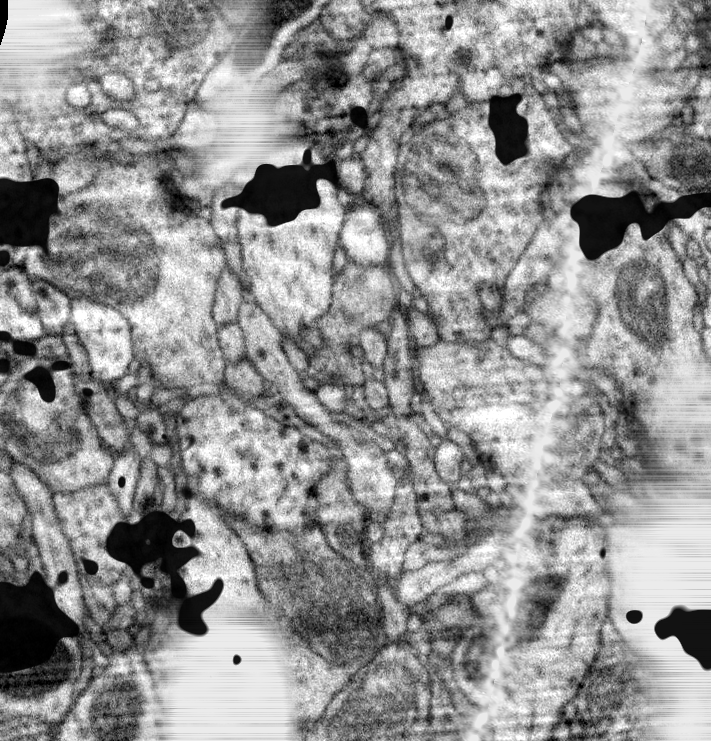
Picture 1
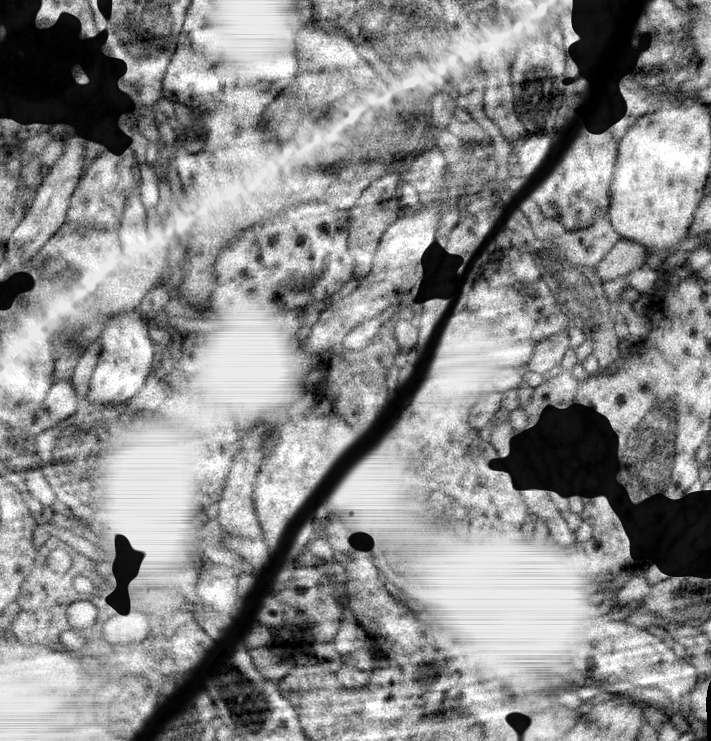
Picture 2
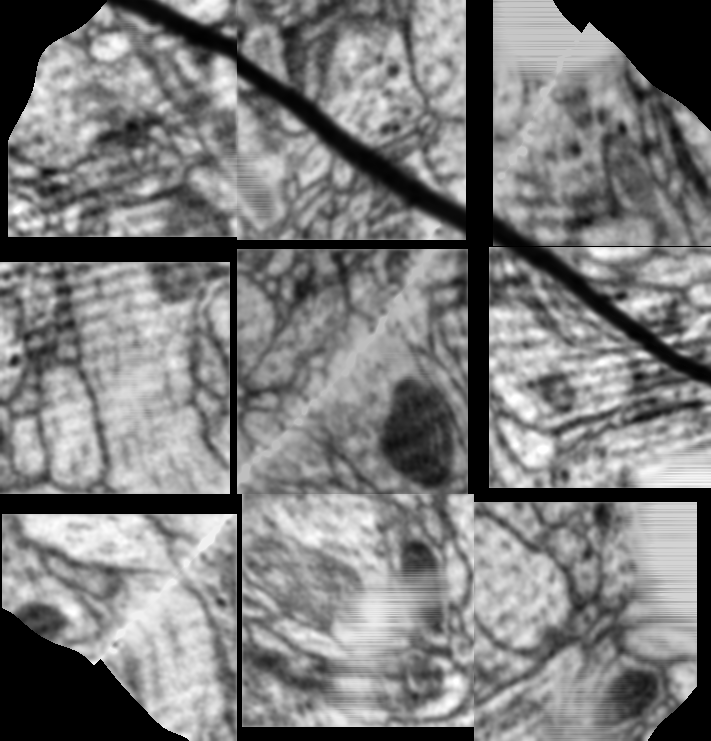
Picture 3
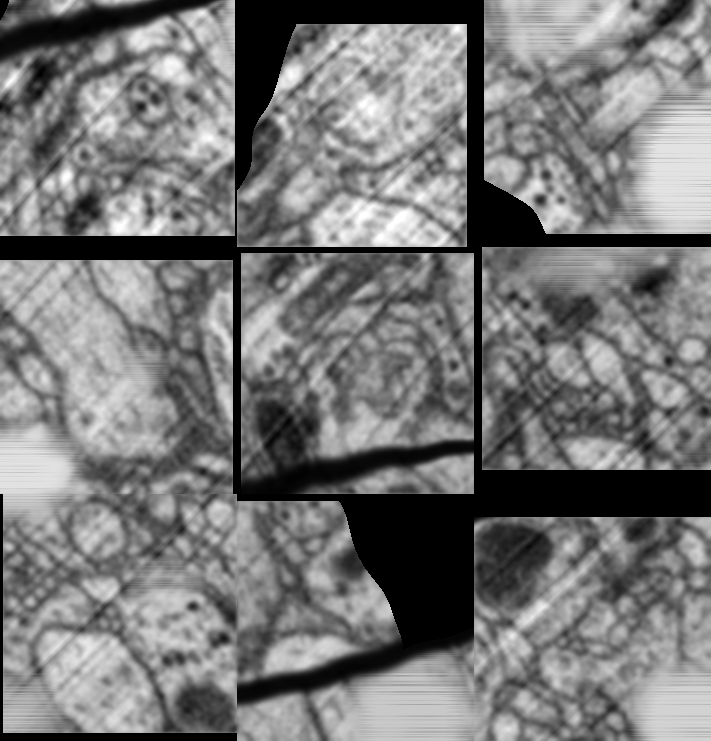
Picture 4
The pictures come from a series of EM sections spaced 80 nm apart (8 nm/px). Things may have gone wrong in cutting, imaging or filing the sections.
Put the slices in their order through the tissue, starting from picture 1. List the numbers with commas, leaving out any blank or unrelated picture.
1, 2, 3, 4

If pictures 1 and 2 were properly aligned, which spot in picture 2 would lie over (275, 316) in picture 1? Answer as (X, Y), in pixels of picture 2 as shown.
(297, 410)

